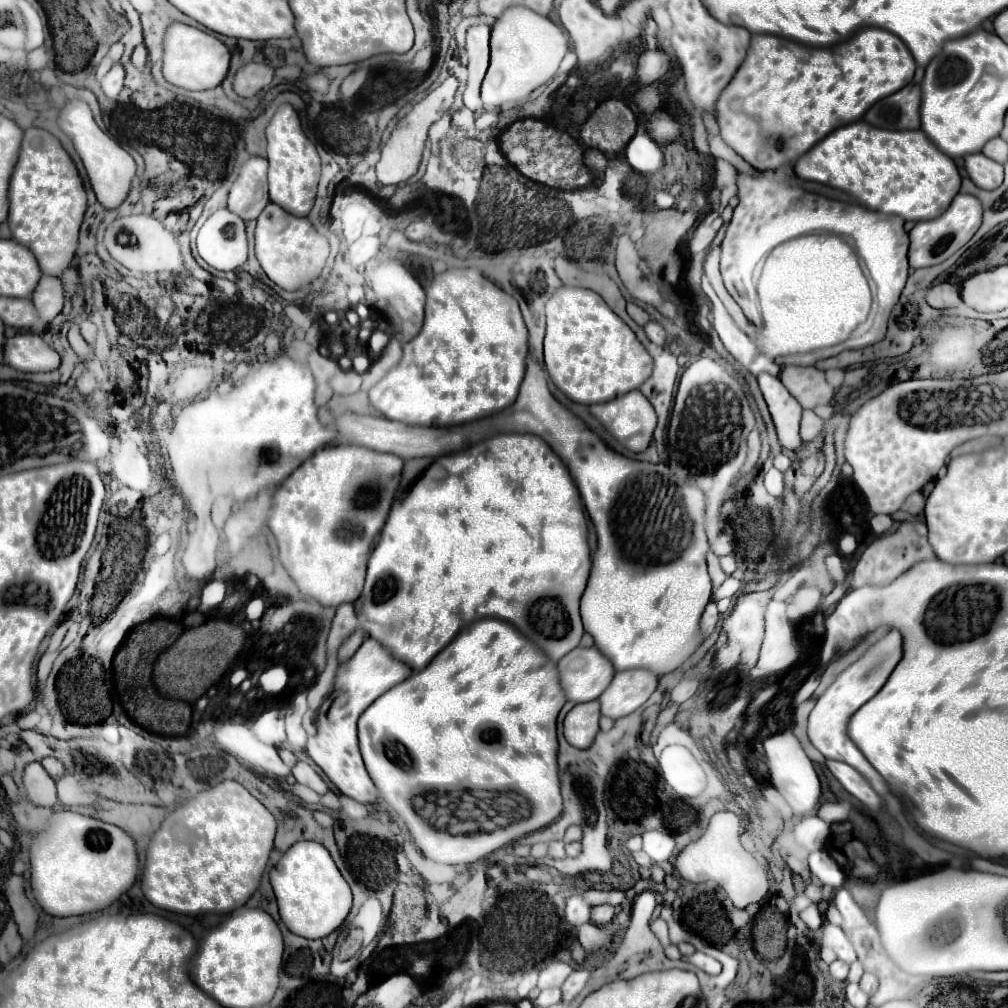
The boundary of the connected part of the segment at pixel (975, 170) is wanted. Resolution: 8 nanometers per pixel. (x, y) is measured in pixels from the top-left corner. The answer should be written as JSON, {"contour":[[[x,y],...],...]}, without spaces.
{"contour":[[[974,153],[974,155],[968,155],[964,159],[964,165],[966,165],[966,171],[968,171],[968,177],[980,187],[980,189],[996,189],[1000,187],[1002,179],[1004,179],[1004,167],[992,159],[988,159],[986,155],[982,153]]]}

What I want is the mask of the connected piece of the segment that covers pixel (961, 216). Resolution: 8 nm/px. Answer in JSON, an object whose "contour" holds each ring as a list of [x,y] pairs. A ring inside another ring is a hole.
{"contour":[[[958,193],[952,205],[946,209],[946,213],[942,213],[932,221],[920,221],[910,231],[910,251],[908,251],[910,267],[920,269],[920,267],[932,267],[946,261],[950,255],[954,255],[962,245],[966,245],[972,239],[980,223],[982,223],[980,201],[974,195]]]}

